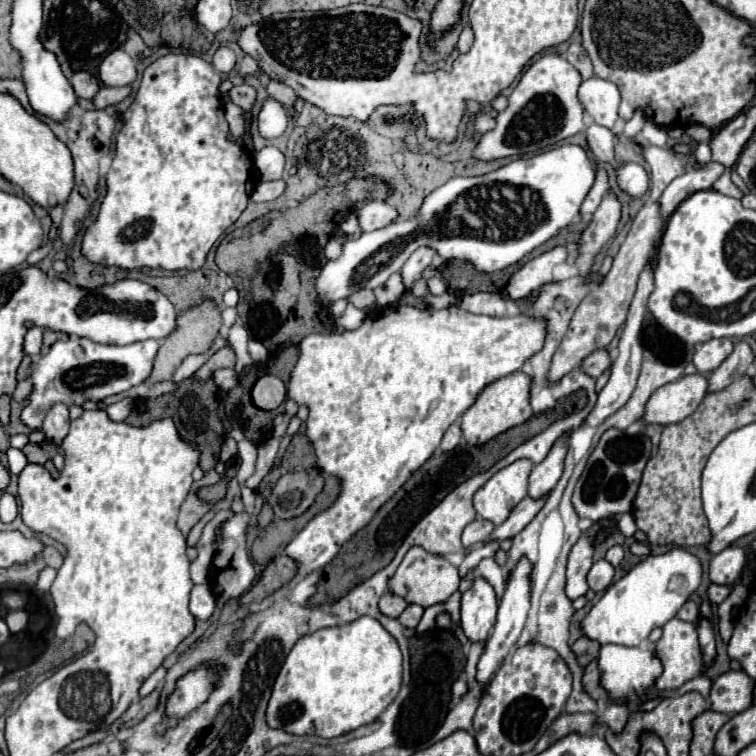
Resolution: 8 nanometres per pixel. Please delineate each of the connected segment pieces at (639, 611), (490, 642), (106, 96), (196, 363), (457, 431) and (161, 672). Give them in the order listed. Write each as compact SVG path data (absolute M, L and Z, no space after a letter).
M673 547L661 555L649 555L631 567L617 583L613 583L597 605L583 619L583 633L601 645L639 645L655 627L663 627L677 615L681 605L701 585L701 563L683 547Z
M523 557L519 561L519 565L513 569L511 573L511 579L507 583L507 589L505 589L505 595L501 599L501 605L499 605L499 613L497 613L497 623L491 631L491 637L485 641L485 651L477 663L477 683L485 689L493 677L493 673L499 669L499 665L503 663L503 659L515 649L515 643L519 641L519 635L523 631L523 625L525 625L525 619L527 619L527 613L529 613L529 605L531 605L531 585L529 585L529 573L531 573L531 565L529 561Z
M125 85L125 87L101 87L99 93L95 95L93 103L95 103L97 109L105 109L109 105L117 105L119 101L123 101L129 95L131 95L129 85Z
M215 347L211 349L211 353L203 353L203 355L191 355L191 357L187 357L185 361L183 361L183 365L177 369L177 373L175 373L175 381L183 381L183 379L187 379L187 377L191 377L211 355L213 355L213 351L215 351Z
M453 423L447 431L445 431L445 435L443 435L443 441L441 441L441 451L453 451L457 445L459 445L459 441L461 441L461 427L459 427L459 423Z
M159 667L142 685L139 690L139 695L141 698L149 695L156 688L160 687L164 683L165 675L167 669L164 667Z

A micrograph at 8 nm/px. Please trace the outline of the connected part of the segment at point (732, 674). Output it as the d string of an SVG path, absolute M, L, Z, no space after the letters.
M727 671L719 675L711 687L711 709L735 715L753 705L755 681L745 671Z

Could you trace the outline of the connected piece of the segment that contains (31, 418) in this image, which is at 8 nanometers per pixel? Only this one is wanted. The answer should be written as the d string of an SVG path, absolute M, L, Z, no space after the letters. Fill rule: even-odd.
M71 335L67 341L57 341L51 349L29 367L29 379L33 389L29 393L29 403L21 411L21 421L37 431L43 425L47 411L55 403L83 405L85 399L101 401L109 395L117 395L129 391L135 385L141 385L153 371L153 361L159 351L159 341L147 339L131 345L103 345L95 343L87 337ZM97 363L97 365L95 365Z

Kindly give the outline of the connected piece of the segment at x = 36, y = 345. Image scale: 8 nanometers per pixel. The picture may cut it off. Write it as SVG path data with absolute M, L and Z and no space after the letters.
M31 327L25 335L25 341L23 341L23 351L25 355L39 355L41 353L41 335L43 335L43 329L41 327Z

